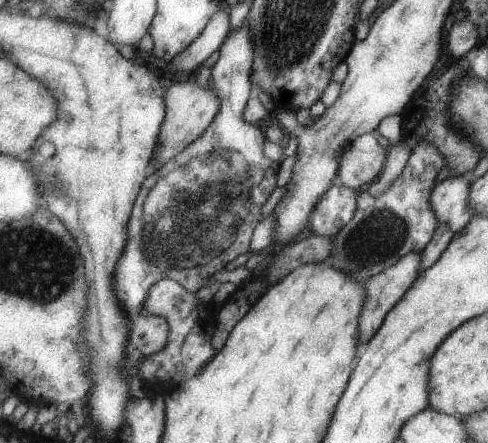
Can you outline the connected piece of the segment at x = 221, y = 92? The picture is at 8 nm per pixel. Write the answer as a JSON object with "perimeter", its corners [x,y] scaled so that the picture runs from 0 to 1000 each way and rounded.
{"perimeter":[[[504,41],[498,54],[486,65],[484,72],[473,72],[473,77],[463,81],[463,88],[451,99],[447,108],[449,124],[430,153],[430,196],[434,199],[434,210],[447,226],[447,242],[436,271],[428,278],[428,284],[406,307],[391,325],[385,325],[367,348],[355,359],[346,359],[334,377],[324,379],[320,386],[303,393],[301,402],[291,415],[285,438],[279,442],[279,451],[270,465],[270,479],[262,492],[262,537],[256,544],[256,555],[252,569],[246,573],[246,582],[240,585],[240,605],[234,619],[234,657],[242,666],[242,691],[248,704],[258,713],[262,722],[262,774],[254,786],[254,810],[250,813],[250,840],[256,847],[277,847],[283,849],[283,826],[295,810],[301,810],[305,801],[324,797],[344,772],[344,734],[330,716],[322,713],[301,713],[291,704],[295,691],[295,677],[303,668],[305,655],[309,655],[311,641],[334,630],[350,630],[361,639],[367,639],[383,659],[400,661],[408,650],[418,646],[428,646],[439,641],[432,630],[439,614],[449,614],[457,607],[465,591],[477,587],[488,573],[502,567],[508,569],[510,542],[514,537],[514,526],[518,515],[527,510],[527,503],[535,497],[533,474],[535,463],[547,451],[553,433],[564,424],[564,400],[570,384],[570,368],[566,363],[555,363],[551,357],[543,354],[537,343],[539,307],[527,287],[516,280],[504,278],[496,269],[496,248],[508,221],[514,217],[510,203],[514,203],[514,192],[510,185],[512,169],[512,144],[518,131],[514,88],[508,65],[508,52]]]}

